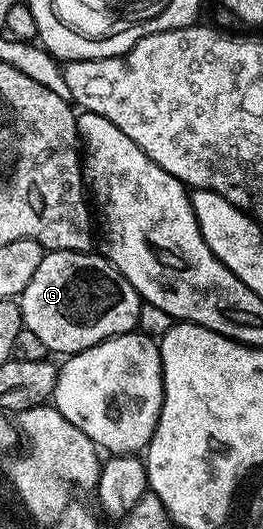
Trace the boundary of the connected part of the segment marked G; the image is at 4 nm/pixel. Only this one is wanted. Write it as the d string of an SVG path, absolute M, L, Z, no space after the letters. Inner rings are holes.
M96 251L45 252L39 270L21 291L19 307L24 328L31 330L50 353L82 352L99 342L109 340L138 327L141 295L121 277L120 270Z

